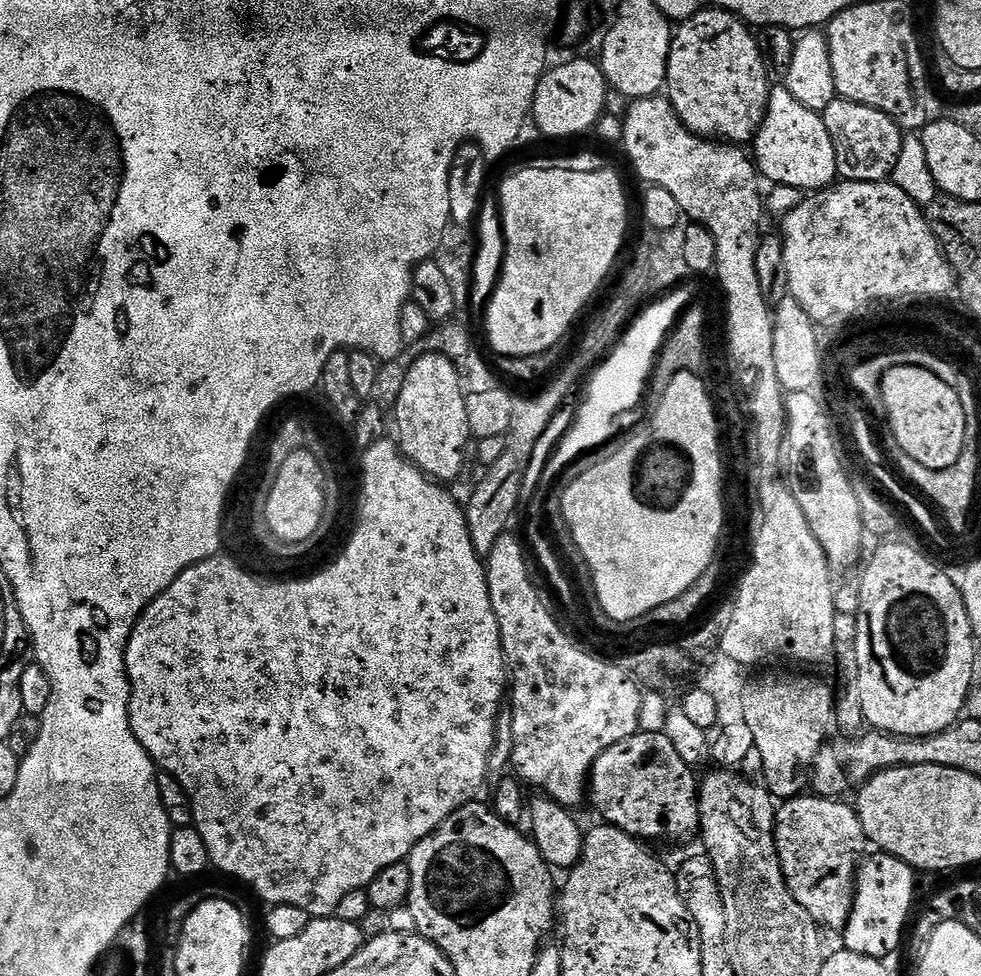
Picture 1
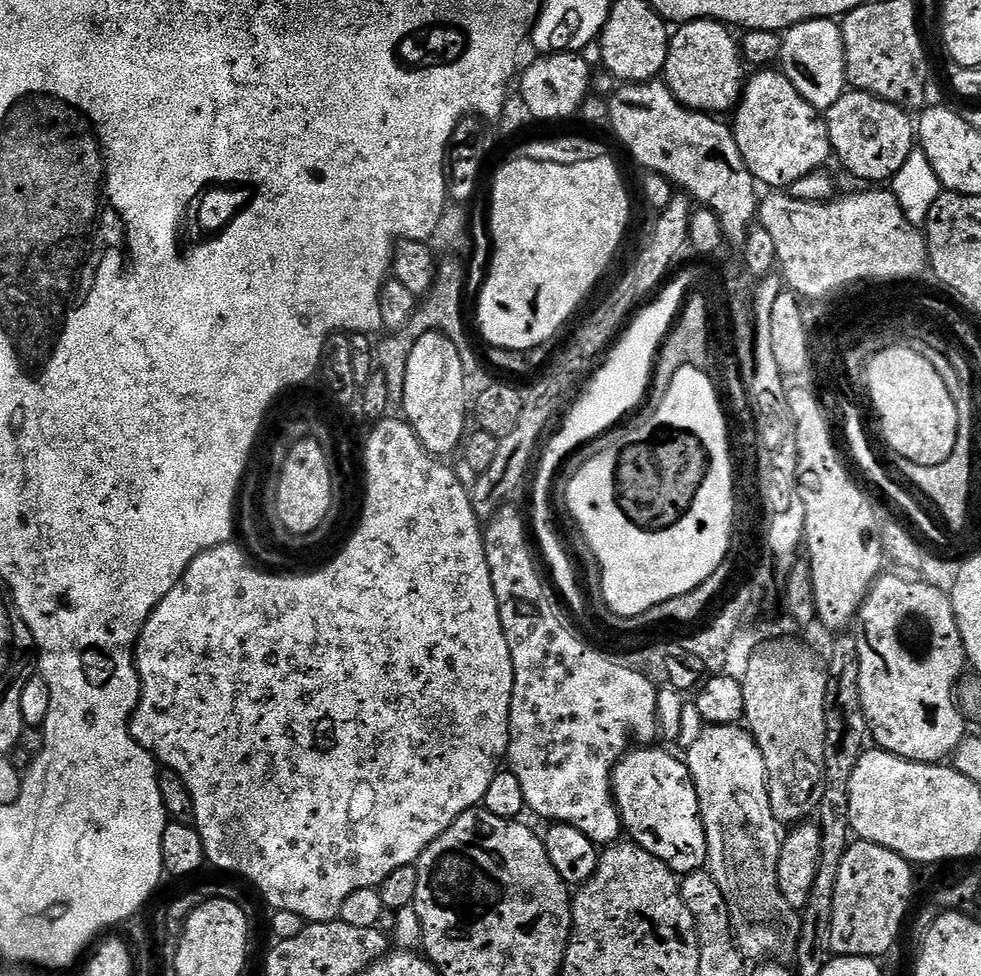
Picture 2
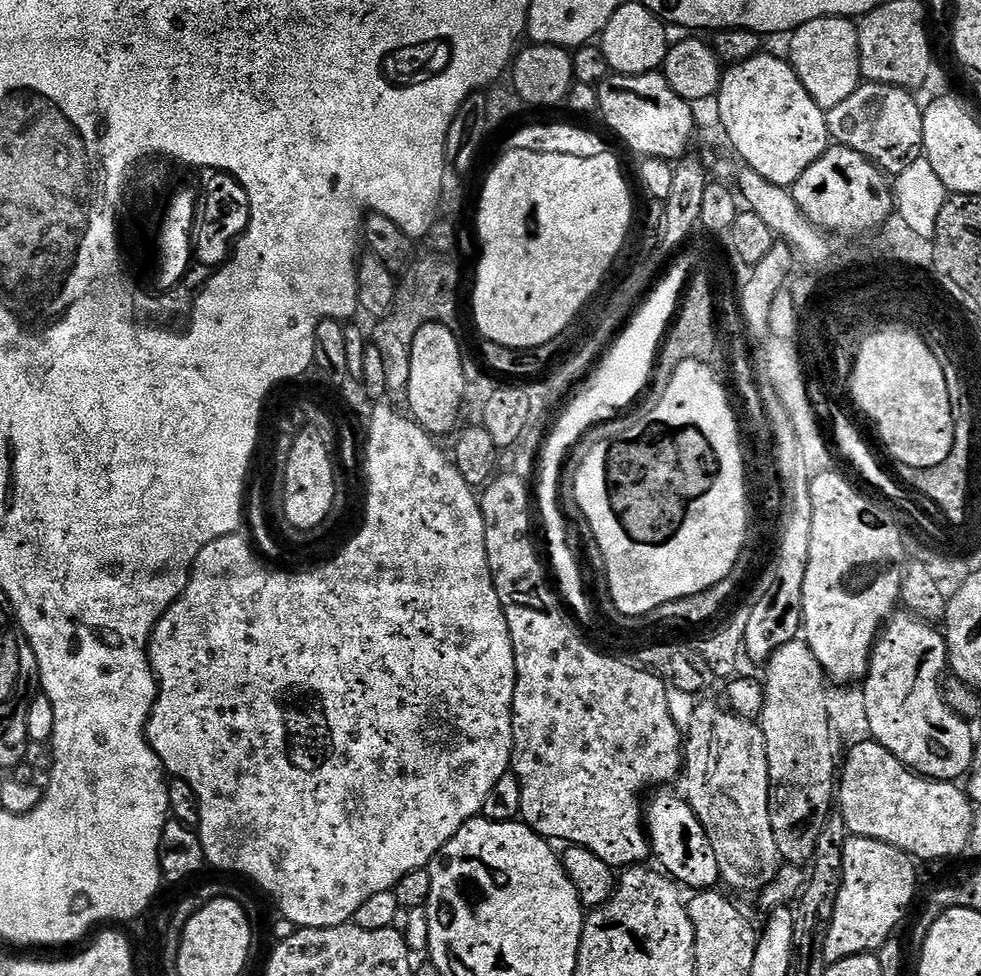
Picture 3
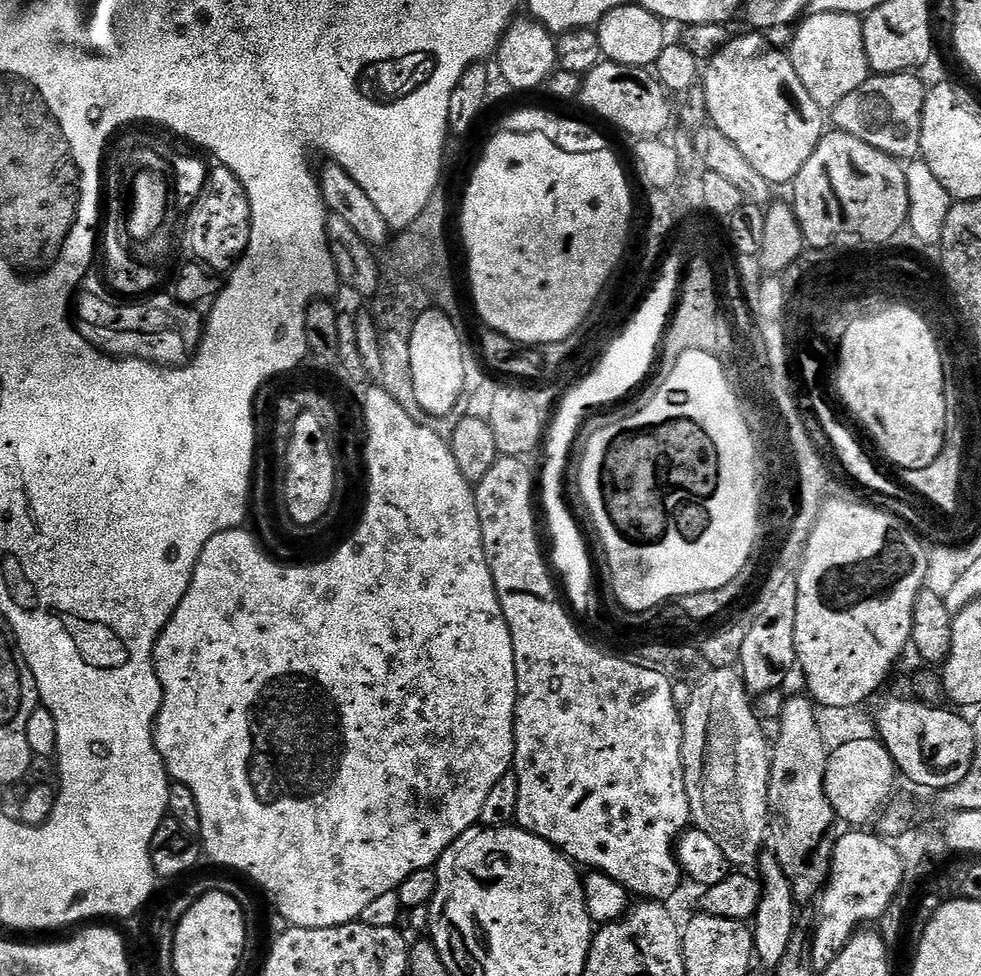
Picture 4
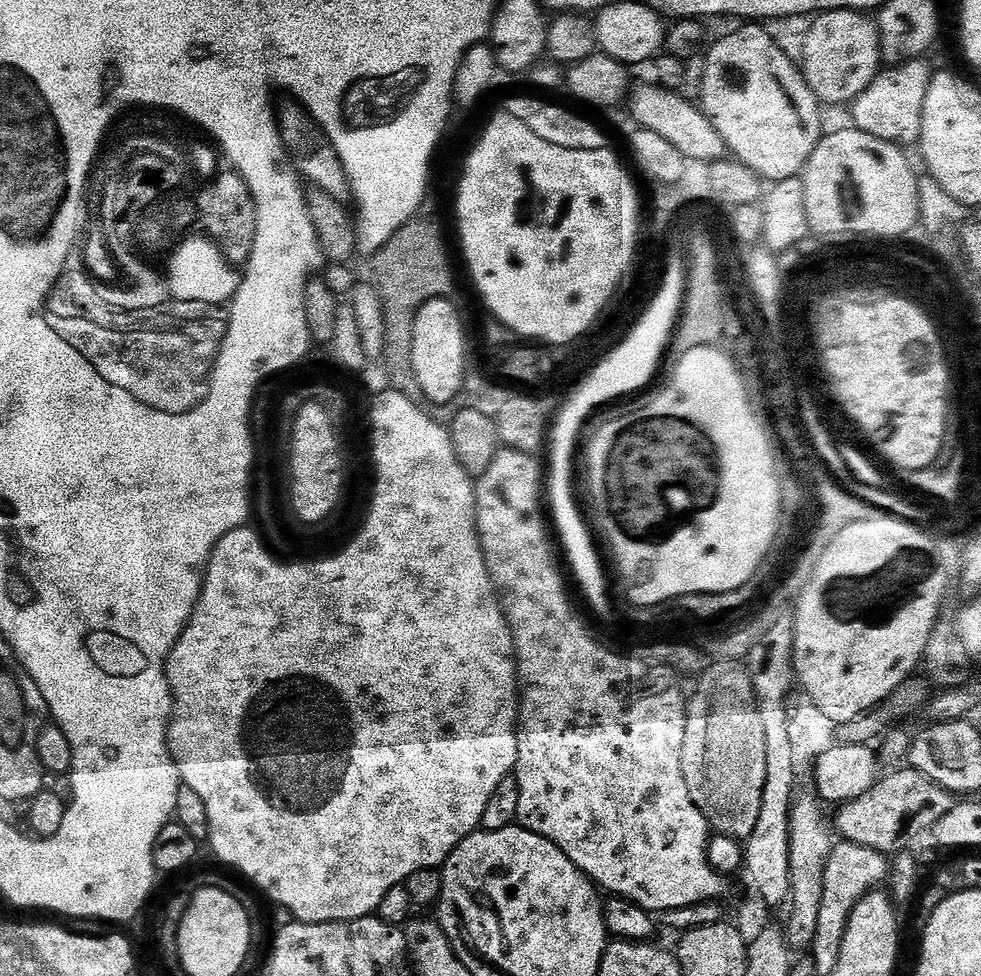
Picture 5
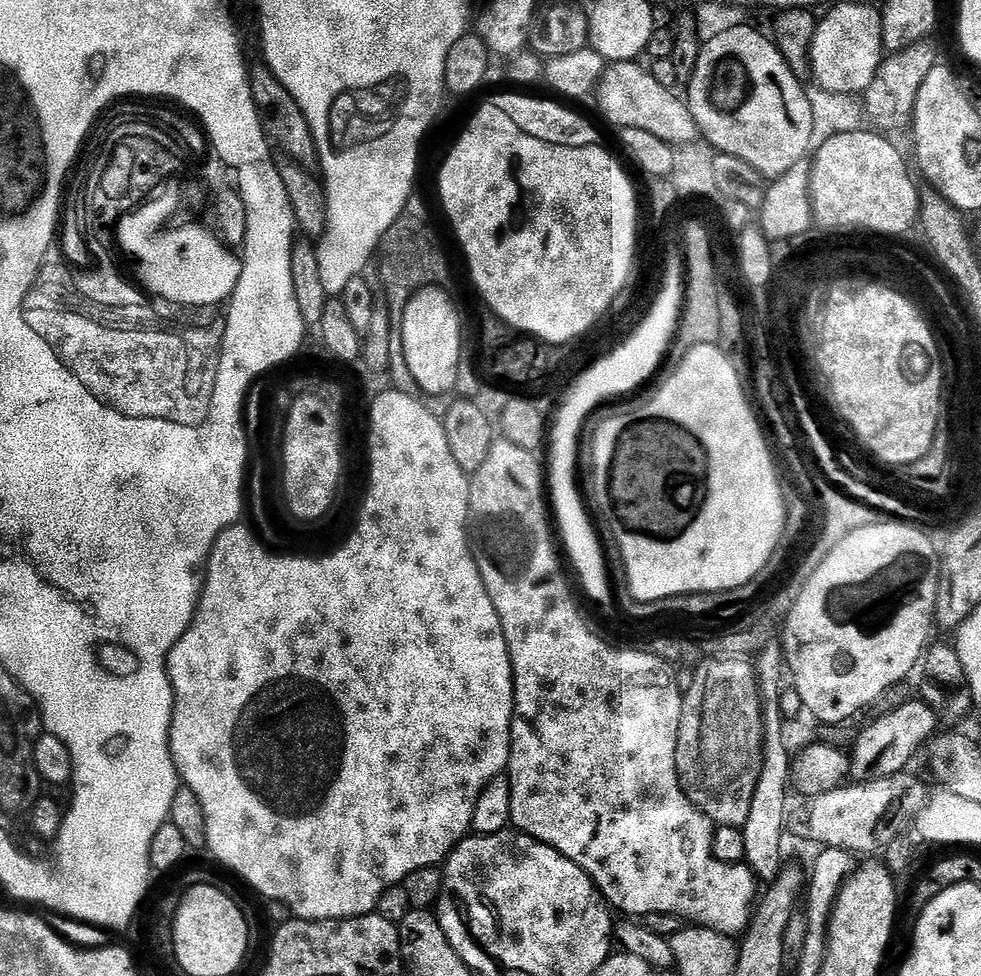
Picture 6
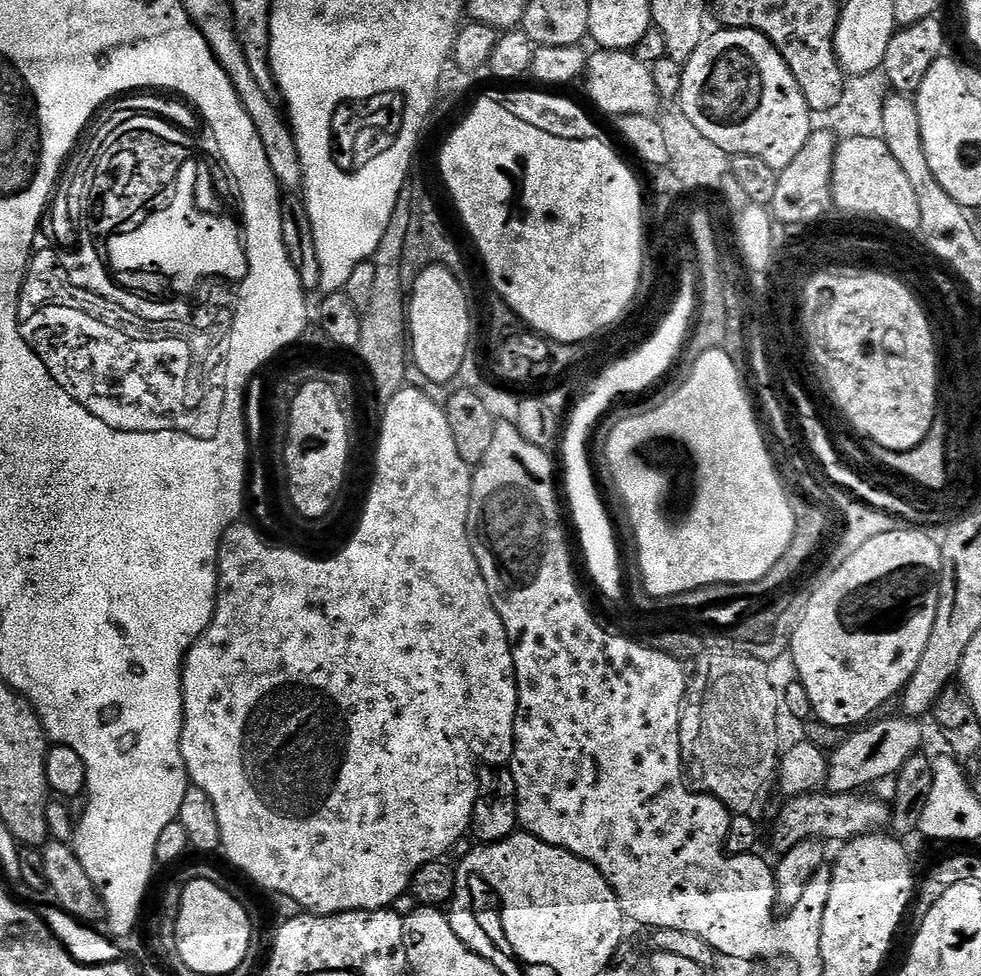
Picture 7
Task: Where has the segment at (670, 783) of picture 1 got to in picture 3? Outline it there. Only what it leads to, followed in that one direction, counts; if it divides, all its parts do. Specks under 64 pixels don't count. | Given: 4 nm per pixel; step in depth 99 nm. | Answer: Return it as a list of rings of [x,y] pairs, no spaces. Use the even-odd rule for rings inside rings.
[[[657,791],[653,795],[657,796],[646,804],[646,835],[654,860],[656,856],[655,863],[677,885],[685,889],[686,887],[692,888],[691,890],[715,889],[721,883],[718,858],[714,854],[714,846],[710,846],[710,838],[702,822],[687,806],[672,808],[668,812],[668,796],[664,792],[667,791]]]

